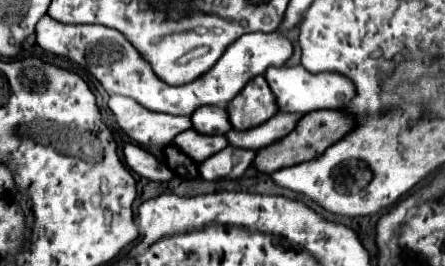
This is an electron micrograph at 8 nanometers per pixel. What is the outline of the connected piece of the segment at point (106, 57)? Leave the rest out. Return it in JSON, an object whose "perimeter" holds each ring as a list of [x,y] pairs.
{"perimeter":[[[43,16],[37,24],[37,44],[55,56],[63,56],[67,60],[73,60],[75,64],[87,64],[89,74],[93,74],[101,86],[107,90],[107,94],[119,94],[129,96],[137,100],[141,106],[153,112],[165,112],[165,114],[177,114],[177,116],[189,116],[199,106],[213,104],[213,106],[227,106],[241,90],[243,86],[263,74],[269,66],[285,64],[287,58],[293,54],[291,42],[279,34],[263,34],[253,32],[237,38],[225,54],[219,58],[219,62],[213,66],[213,70],[205,72],[201,78],[185,84],[185,86],[169,86],[161,82],[151,66],[143,62],[143,58],[137,54],[137,50],[123,38],[121,32],[107,28],[107,26],[89,26],[89,24],[61,24],[53,20],[51,16]]]}

